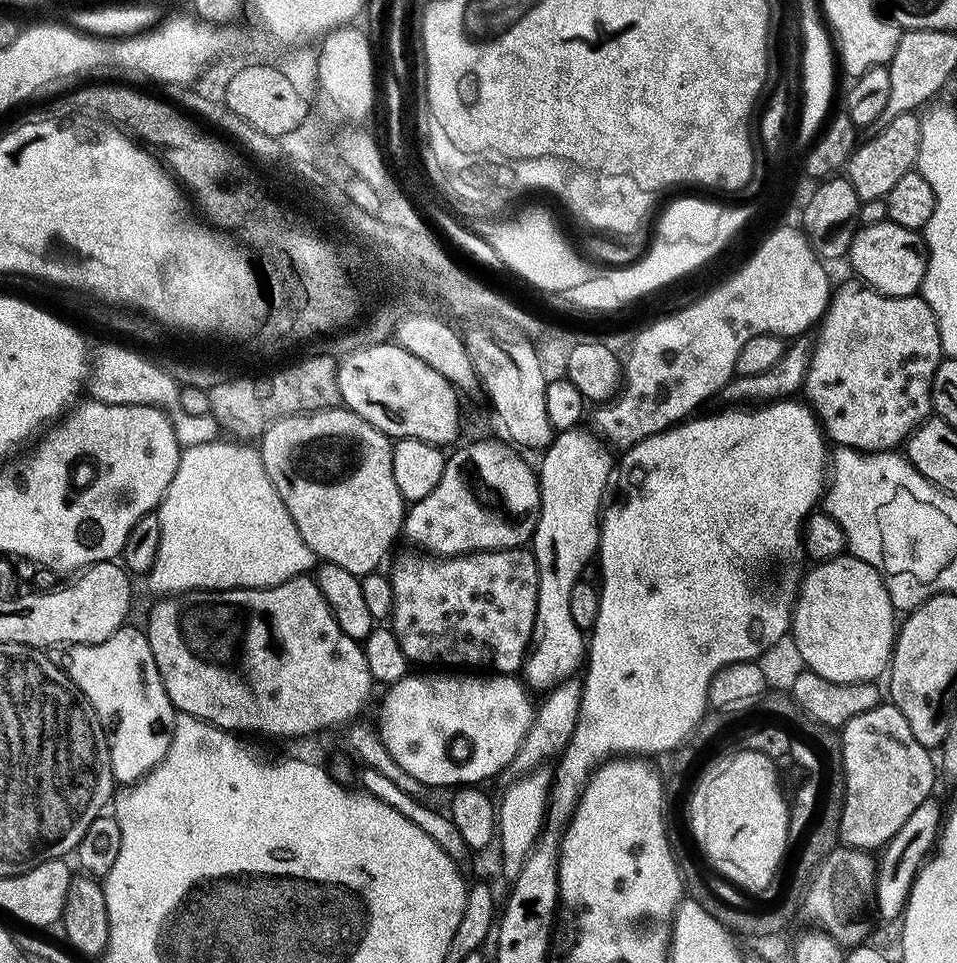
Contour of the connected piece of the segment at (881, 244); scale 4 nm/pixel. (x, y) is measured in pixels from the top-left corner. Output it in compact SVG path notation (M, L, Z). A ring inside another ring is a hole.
M887 218L877 219L874 225L863 225L852 240L848 256L859 279L883 296L915 296L926 274L928 258L925 242L919 231L903 228Z

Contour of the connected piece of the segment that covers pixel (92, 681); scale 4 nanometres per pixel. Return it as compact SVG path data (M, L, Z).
M126 624L108 640L95 645L79 645L69 652L70 664L66 666L71 683L86 696L94 711L100 715L100 724L108 731L108 764L112 767L112 776L121 780L124 786L131 786L148 775L168 752L172 741L174 709L170 698L160 683L160 671L154 662L154 654L148 645L147 635L140 629Z

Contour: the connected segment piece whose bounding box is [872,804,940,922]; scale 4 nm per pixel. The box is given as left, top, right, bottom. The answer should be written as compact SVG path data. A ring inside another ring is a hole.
M923 804L906 818L901 830L894 838L888 841L881 851L881 858L877 861L874 870L872 886L876 888L876 906L879 916L886 922L896 921L903 915L908 894L916 879L916 874L923 867L925 860L935 847L940 833L939 823L928 817L928 804ZM876 880L876 882L875 882Z

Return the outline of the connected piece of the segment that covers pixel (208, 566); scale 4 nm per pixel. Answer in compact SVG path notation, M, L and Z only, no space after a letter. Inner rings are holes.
M217 438L202 445L185 447L180 454L180 461L176 467L174 478L170 486L164 492L164 499L156 511L156 521L160 528L159 549L156 552L155 561L149 569L150 584L158 594L184 594L186 590L198 590L200 588L271 588L277 584L291 581L293 578L307 573L308 567L314 561L314 553L305 542L300 533L299 526L294 523L292 516L288 513L288 507L284 504L283 497L277 492L272 480L266 474L264 463L259 451L248 444L227 444L224 438Z

